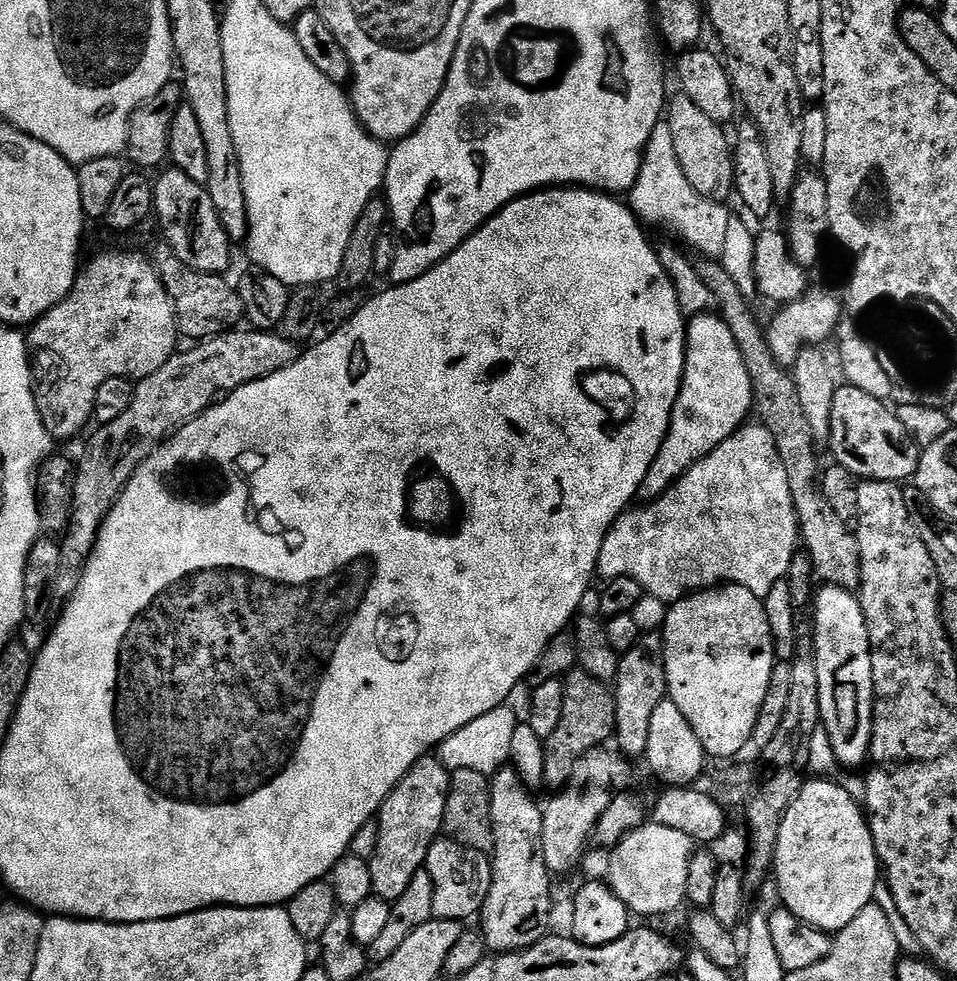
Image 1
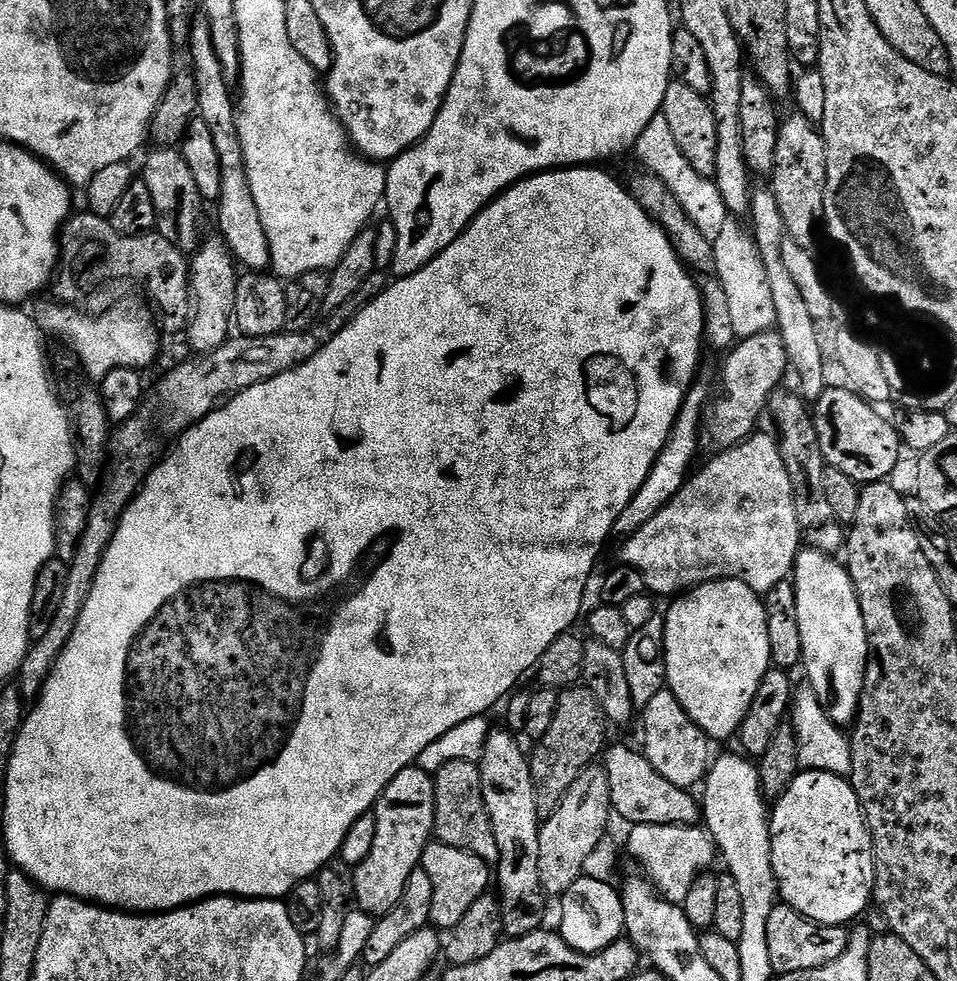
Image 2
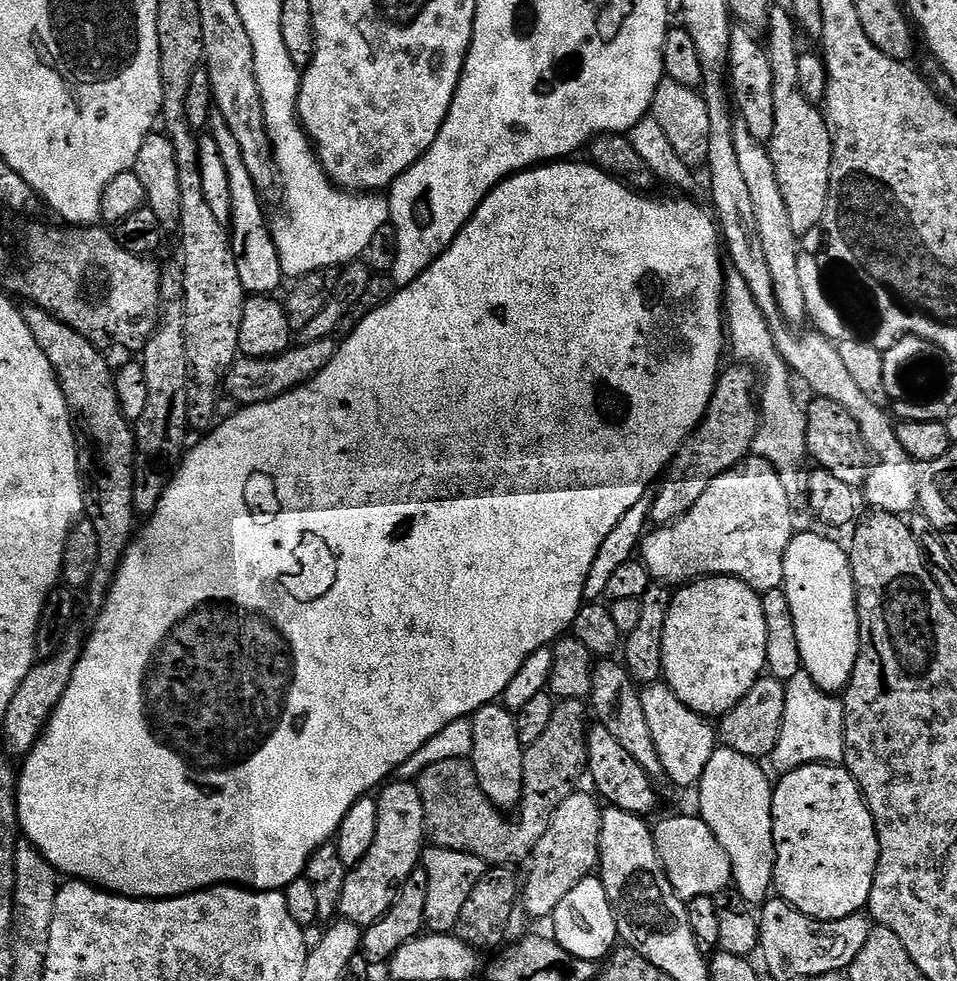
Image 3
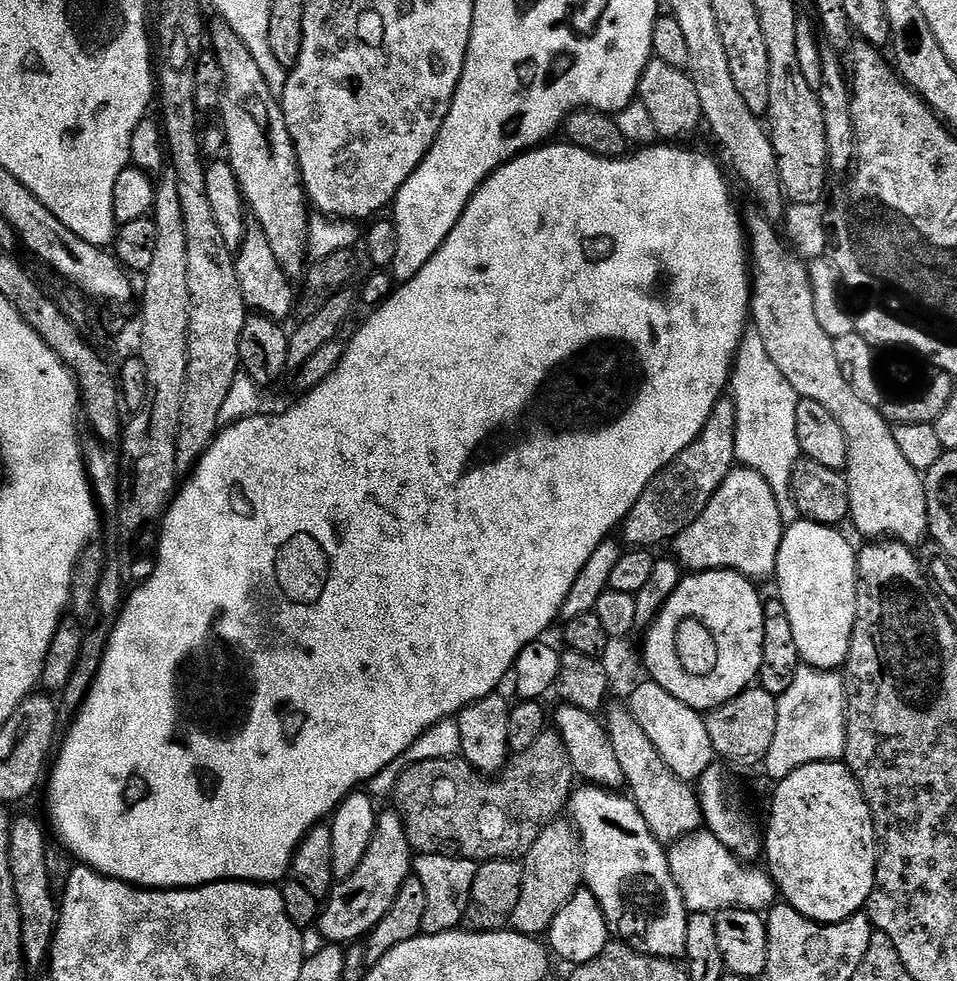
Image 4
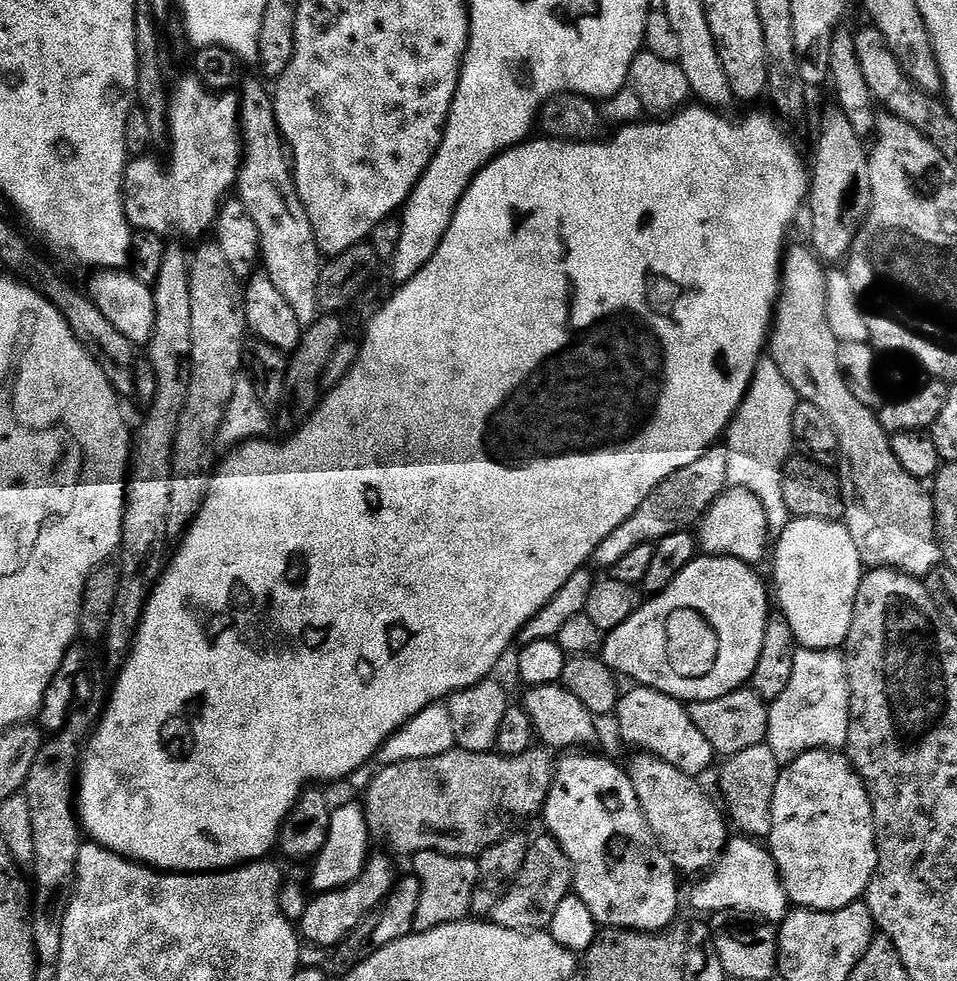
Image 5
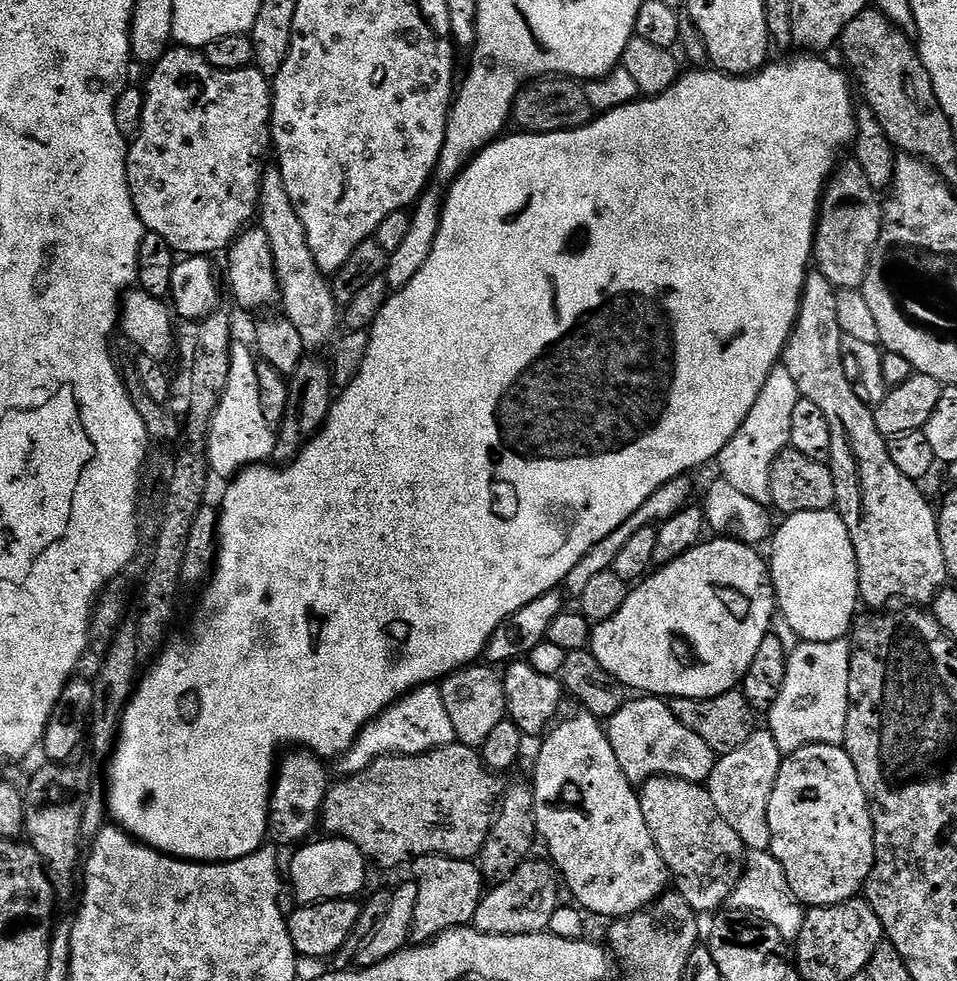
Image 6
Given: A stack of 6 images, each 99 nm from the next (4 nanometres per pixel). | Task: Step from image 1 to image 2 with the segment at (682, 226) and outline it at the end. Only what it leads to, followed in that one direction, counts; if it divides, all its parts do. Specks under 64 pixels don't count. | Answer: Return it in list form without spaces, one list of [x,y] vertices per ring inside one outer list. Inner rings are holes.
[[[658,115],[650,118],[650,126],[642,130],[642,134],[636,140],[634,156],[640,159],[639,167],[641,169],[653,172],[662,182],[670,188],[670,194],[682,204],[682,210],[690,216],[690,222],[698,226],[698,230],[710,241],[718,238],[722,226],[730,217],[726,210],[726,202],[722,202],[722,194],[718,194],[718,186],[715,179],[698,174],[690,162],[686,162],[686,154],[678,150],[678,141],[670,130],[664,115]]]

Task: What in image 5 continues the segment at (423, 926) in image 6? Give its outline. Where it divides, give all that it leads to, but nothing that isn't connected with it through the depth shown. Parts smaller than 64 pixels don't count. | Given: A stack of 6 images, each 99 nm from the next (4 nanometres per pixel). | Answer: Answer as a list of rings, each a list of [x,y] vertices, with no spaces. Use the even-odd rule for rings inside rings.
[[[417,852],[411,857],[411,871],[420,880],[422,898],[418,898],[415,931],[429,932],[438,926],[465,919],[472,911],[474,890],[480,883],[480,866],[466,856],[447,856],[441,852]]]

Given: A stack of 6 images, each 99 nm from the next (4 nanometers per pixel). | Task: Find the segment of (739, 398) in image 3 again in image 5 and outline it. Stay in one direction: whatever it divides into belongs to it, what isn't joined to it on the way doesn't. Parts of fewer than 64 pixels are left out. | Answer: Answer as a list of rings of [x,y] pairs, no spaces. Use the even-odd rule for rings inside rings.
[[[724,446],[707,448],[702,458],[690,462],[690,466],[682,466],[674,470],[674,474],[670,474],[670,478],[660,483],[646,498],[646,502],[642,502],[642,506],[638,506],[638,510],[634,510],[634,514],[630,514],[626,522],[622,522],[622,526],[615,528],[602,541],[602,546],[596,548],[591,563],[597,564],[604,570],[611,570],[620,559],[630,554],[630,550],[634,550],[634,546],[655,544],[657,540],[666,538],[670,534],[689,531],[708,511],[708,507],[720,497],[725,488],[729,487],[726,452]]]

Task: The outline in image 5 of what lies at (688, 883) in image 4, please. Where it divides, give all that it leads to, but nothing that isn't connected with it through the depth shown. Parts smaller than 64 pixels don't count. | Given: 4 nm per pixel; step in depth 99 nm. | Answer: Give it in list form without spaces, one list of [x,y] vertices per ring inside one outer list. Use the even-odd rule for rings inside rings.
[[[752,838],[729,839],[727,849],[716,867],[700,882],[692,892],[692,904],[700,912],[738,912],[779,926],[790,911],[790,901],[771,851]]]

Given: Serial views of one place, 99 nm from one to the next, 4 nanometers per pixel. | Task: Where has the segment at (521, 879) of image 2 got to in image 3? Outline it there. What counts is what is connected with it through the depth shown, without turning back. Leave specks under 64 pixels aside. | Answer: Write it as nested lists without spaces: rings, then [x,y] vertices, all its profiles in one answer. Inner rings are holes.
[[[497,702],[482,706],[470,719],[474,726],[470,763],[478,778],[478,786],[482,786],[488,801],[497,808],[515,809],[523,798],[523,756],[526,747],[518,738],[516,717],[503,703]]]

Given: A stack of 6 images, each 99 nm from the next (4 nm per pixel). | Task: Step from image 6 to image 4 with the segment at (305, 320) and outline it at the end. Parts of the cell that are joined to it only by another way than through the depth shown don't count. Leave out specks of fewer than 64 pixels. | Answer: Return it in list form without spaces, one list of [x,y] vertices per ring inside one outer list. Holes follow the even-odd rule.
[[[216,18],[213,21],[213,24],[212,21],[210,24],[210,50],[218,58],[218,66],[224,79],[222,102],[218,109],[218,117],[220,116],[218,124],[224,133],[226,159],[238,178],[238,186],[244,195],[247,211],[251,219],[258,226],[262,226],[270,242],[270,250],[274,250],[274,258],[278,258],[278,266],[282,266],[282,270],[290,278],[303,277],[310,260],[308,254],[310,201],[304,191],[304,180],[300,177],[296,147],[290,138],[284,112],[280,109],[277,93],[272,92],[266,78],[262,78],[262,69],[258,66],[258,62],[254,62],[254,54],[246,50],[246,42],[242,42],[242,38],[238,38],[238,34],[234,34],[234,30],[224,20]]]

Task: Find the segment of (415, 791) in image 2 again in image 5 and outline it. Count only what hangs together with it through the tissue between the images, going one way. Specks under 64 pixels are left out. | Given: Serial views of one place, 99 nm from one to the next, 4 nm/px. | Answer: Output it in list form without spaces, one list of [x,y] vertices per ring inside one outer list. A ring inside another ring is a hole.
[[[369,855],[368,864],[353,884],[334,892],[321,892],[315,898],[309,899],[306,914],[298,921],[299,935],[307,943],[309,940],[320,948],[332,949],[339,946],[346,937],[353,935],[357,926],[363,920],[369,919],[383,905],[396,885],[398,871],[396,872],[395,866],[392,865],[393,857],[388,856]]]

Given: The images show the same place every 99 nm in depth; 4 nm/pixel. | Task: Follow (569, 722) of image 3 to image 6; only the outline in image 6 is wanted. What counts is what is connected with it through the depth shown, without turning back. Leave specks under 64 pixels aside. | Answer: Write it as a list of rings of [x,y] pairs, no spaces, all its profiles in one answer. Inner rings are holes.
[[[462,743],[448,744],[444,748],[435,748],[432,752],[423,752],[417,756],[384,756],[381,760],[375,760],[367,770],[359,772],[357,776],[349,776],[341,779],[341,784],[333,783],[328,789],[328,796],[324,799],[324,814],[322,828],[329,837],[340,838],[354,842],[362,850],[362,854],[373,865],[380,868],[400,868],[404,863],[415,861],[417,856],[449,856],[455,860],[475,861],[488,835],[492,833],[492,826],[496,819],[498,805],[506,791],[505,785],[500,785],[501,777],[492,769],[485,766],[480,759],[479,751]]]

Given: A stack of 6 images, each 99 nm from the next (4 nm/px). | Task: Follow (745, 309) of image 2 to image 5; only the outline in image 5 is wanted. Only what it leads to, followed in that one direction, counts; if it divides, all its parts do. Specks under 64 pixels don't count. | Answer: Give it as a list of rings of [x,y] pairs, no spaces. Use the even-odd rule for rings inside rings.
[[[770,358],[761,359],[724,438],[729,485],[750,490],[762,502],[766,510],[768,535],[774,540],[780,538],[792,519],[783,497],[781,482],[783,468],[794,450],[793,416],[799,401],[796,391],[777,364]]]

